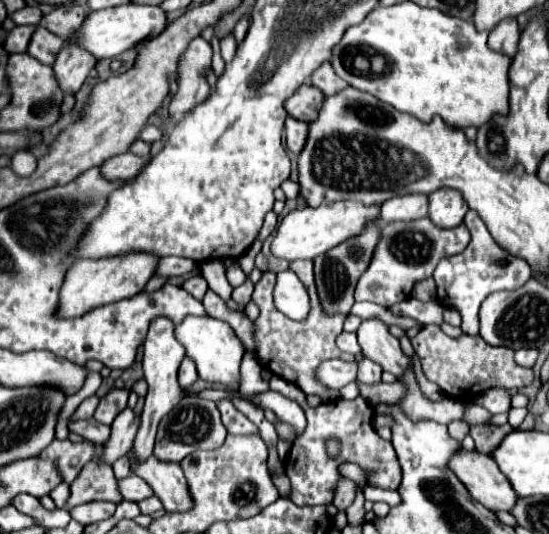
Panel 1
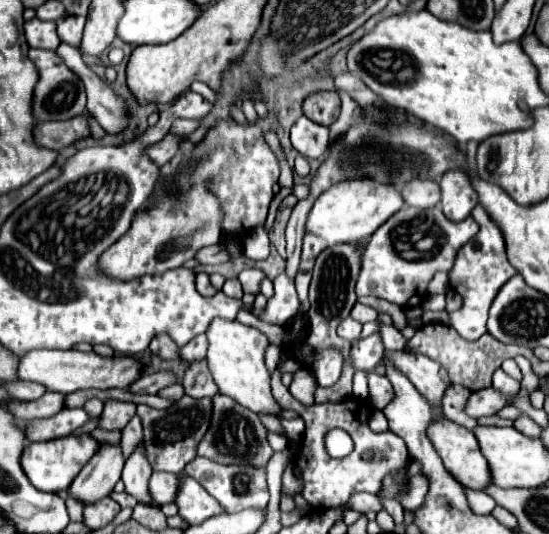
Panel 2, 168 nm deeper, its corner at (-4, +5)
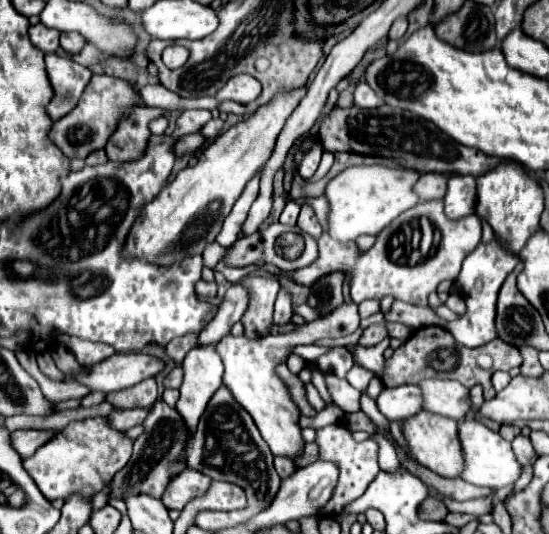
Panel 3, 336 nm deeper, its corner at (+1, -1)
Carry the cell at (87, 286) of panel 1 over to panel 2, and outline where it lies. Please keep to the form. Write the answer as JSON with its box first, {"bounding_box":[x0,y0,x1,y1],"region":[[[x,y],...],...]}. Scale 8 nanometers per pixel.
{"bounding_box":[97,184,221,282],"region":[[[197,184],[185,192],[185,198],[163,198],[155,206],[139,212],[133,218],[131,228],[109,246],[97,260],[97,268],[119,282],[143,278],[147,274],[161,274],[171,268],[183,266],[203,246],[219,244],[221,232],[221,208],[219,200],[209,192],[205,184]]]}

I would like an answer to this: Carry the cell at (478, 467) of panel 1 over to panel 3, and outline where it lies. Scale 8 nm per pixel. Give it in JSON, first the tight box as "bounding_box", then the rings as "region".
{"bounding_box":[402,412,462,478],"region":[[[418,412],[406,420],[402,420],[402,434],[408,442],[410,454],[418,460],[418,464],[430,468],[432,472],[444,476],[444,478],[454,478],[460,476],[462,472],[462,448],[458,442],[458,430],[456,430],[456,420],[438,416],[434,412]]]}

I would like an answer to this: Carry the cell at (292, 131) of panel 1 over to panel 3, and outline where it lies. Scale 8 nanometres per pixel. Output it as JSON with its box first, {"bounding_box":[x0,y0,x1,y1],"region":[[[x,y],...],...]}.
{"bounding_box":[298,144,322,178],"region":[[[316,144],[316,146],[304,156],[304,160],[300,162],[298,172],[300,172],[302,178],[310,178],[310,176],[314,176],[316,168],[318,168],[318,164],[320,164],[320,156],[322,156],[322,146]]]}

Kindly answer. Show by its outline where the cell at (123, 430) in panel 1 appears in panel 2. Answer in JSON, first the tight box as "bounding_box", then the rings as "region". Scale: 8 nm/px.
{"bounding_box":[69,442,125,504],"region":[[[101,442],[97,454],[81,468],[77,478],[69,486],[69,494],[81,500],[83,504],[97,502],[113,490],[121,478],[125,458],[119,444]]]}

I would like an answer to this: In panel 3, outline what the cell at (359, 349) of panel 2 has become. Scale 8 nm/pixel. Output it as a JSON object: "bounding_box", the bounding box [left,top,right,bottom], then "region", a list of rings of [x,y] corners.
{"bounding_box":[360,324,388,346],"region":[[[372,324],[372,326],[368,326],[368,328],[362,332],[360,344],[362,344],[362,346],[374,346],[374,344],[382,342],[386,336],[388,336],[386,324]]]}

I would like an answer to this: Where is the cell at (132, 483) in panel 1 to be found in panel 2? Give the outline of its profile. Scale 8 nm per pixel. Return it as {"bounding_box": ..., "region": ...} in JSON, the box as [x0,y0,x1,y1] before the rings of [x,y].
{"bounding_box":[149,472,177,504],"region":[[[153,472],[149,478],[149,494],[157,504],[169,504],[175,500],[177,492],[177,476],[169,472]]]}

